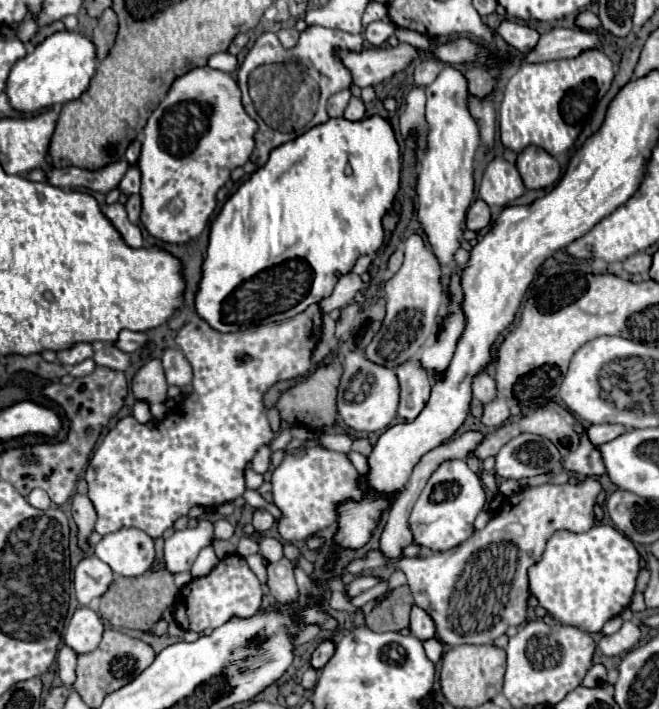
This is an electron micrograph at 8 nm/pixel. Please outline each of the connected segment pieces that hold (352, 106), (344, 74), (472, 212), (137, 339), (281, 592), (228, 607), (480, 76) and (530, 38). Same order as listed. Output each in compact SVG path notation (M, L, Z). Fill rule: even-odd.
M352 97L350 103L348 103L348 107L346 107L346 111L344 111L344 117L350 119L350 121L364 119L364 103L362 103L362 99Z
M306 27L302 33L300 33L300 41L298 45L294 47L294 57L298 59L306 59L314 65L314 69L318 69L320 73L320 109L318 109L318 117L312 117L312 121L308 121L308 125L316 127L318 123L326 123L328 121L328 113L326 113L326 101L330 95L342 91L342 89L348 89L352 85L352 75L350 71L334 57L334 49L354 49L354 51L360 51L362 49L362 41L364 41L364 35L352 35L352 33L344 33L344 31L338 31L338 29L328 29L328 27Z
M476 199L472 203L472 207L468 209L468 215L466 215L466 227L470 231L480 231L484 227L488 227L490 223L490 207L484 205L484 201Z
M122 331L120 339L116 341L116 347L120 347L126 353L134 353L136 349L142 349L148 345L146 333L134 333L134 331Z
M280 559L276 563L268 563L268 591L276 601L296 601L296 581L294 581L294 571L292 563L288 559Z
M228 555L222 559L210 575L190 581L176 599L174 617L182 629L202 633L206 629L216 629L224 625L232 615L250 617L262 605L262 585L258 577L250 571L246 561L240 555Z
M472 67L468 71L464 71L466 79L468 79L468 87L470 87L470 93L478 99L484 99L492 93L492 87L496 85L496 81L492 79L492 75L482 69L482 67ZM494 81L494 83L492 83Z
M504 19L500 25L498 25L498 35L514 49L518 49L520 53L528 53L534 49L534 45L538 43L538 31L524 25L524 23L518 23L518 21L510 21L510 19Z

